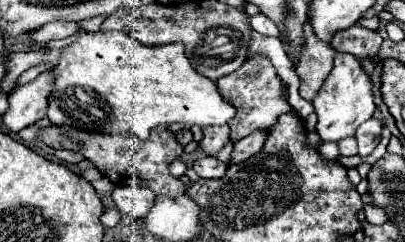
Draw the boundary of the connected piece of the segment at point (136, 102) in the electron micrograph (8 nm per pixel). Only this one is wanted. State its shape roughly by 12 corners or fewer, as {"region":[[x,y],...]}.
{"region":[[85,32],[47,116],[149,138],[235,116],[181,42]]}

